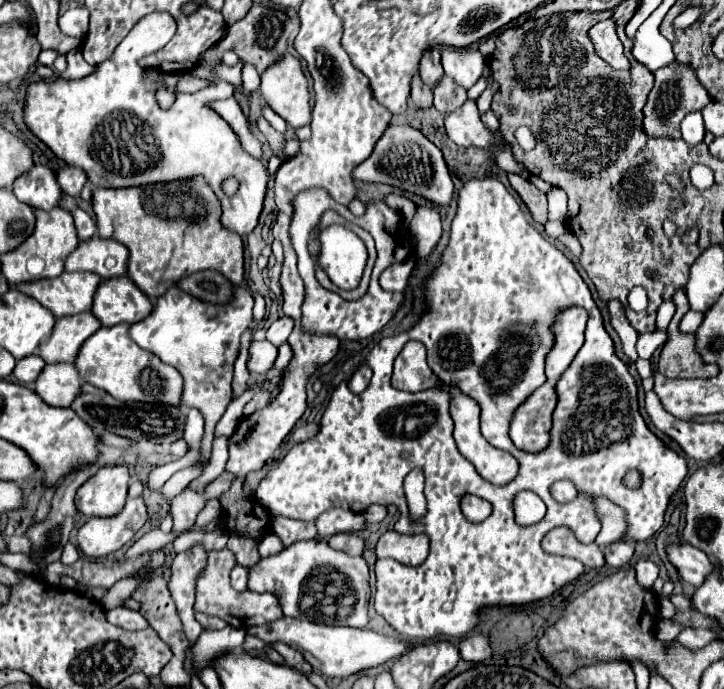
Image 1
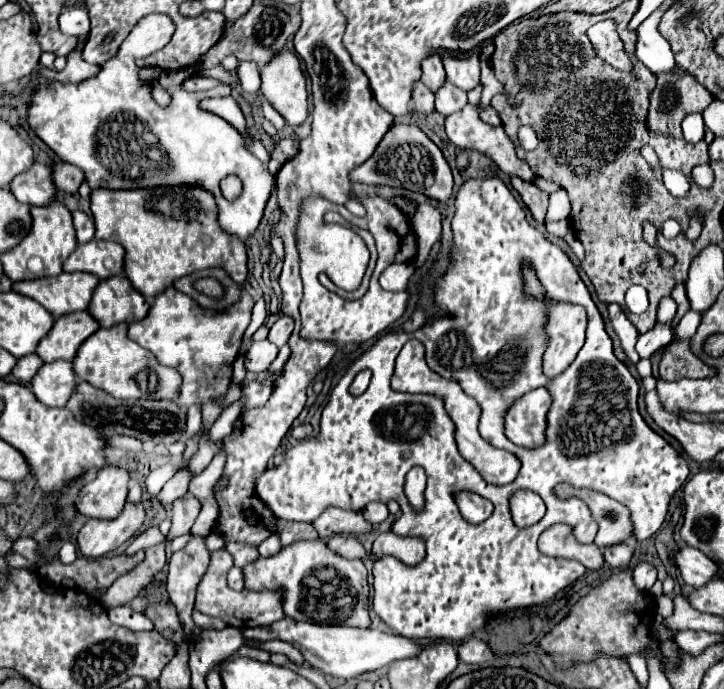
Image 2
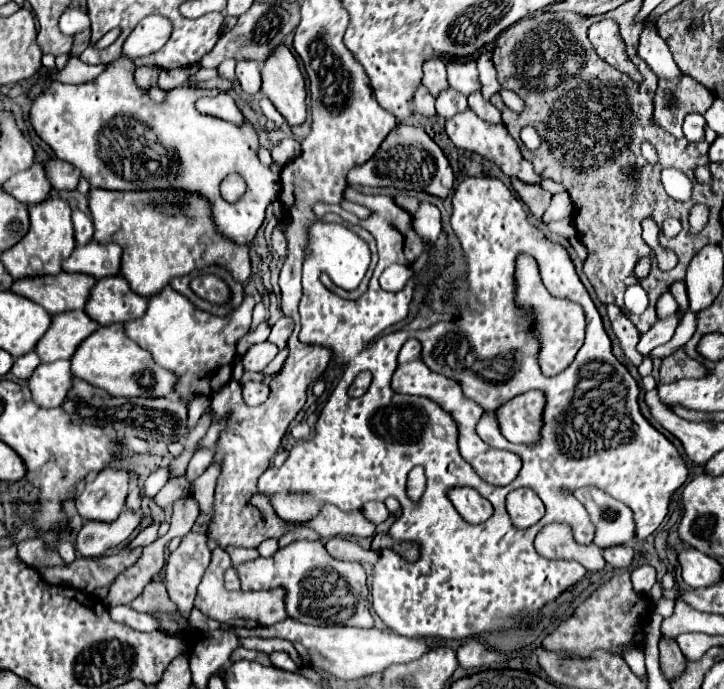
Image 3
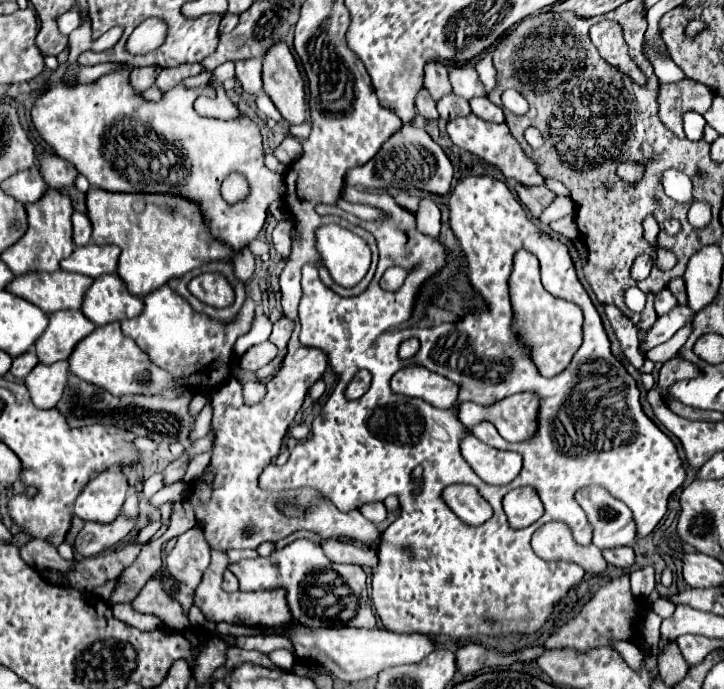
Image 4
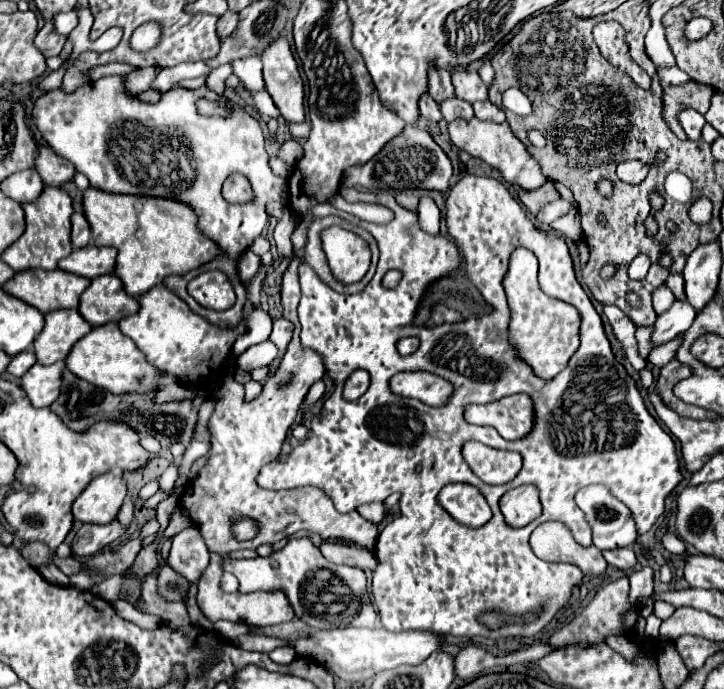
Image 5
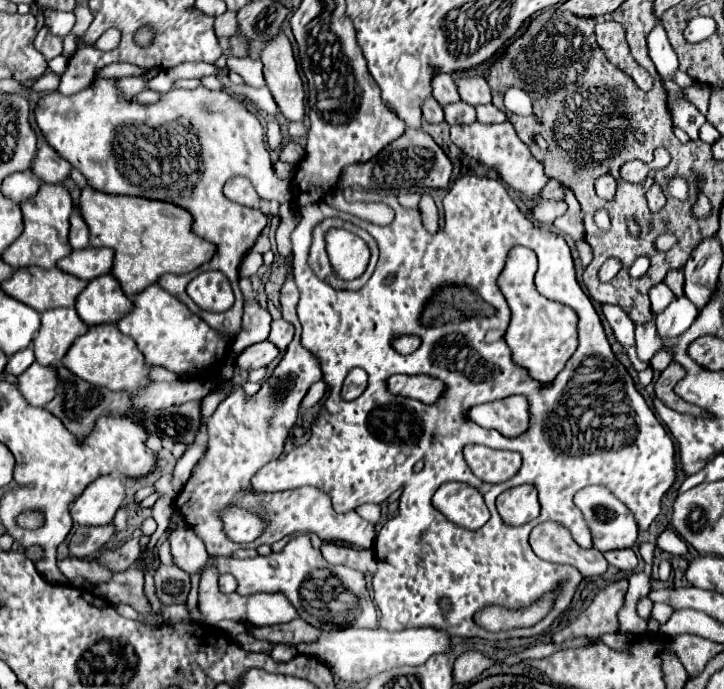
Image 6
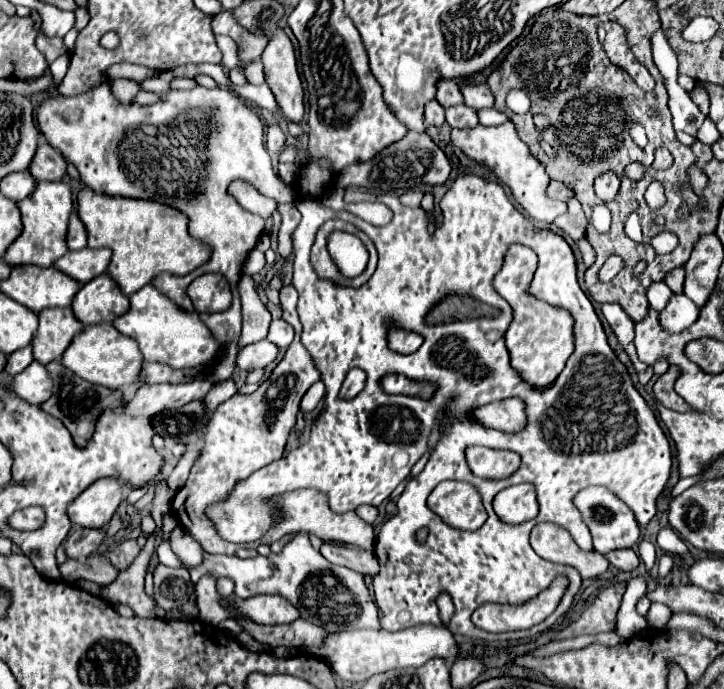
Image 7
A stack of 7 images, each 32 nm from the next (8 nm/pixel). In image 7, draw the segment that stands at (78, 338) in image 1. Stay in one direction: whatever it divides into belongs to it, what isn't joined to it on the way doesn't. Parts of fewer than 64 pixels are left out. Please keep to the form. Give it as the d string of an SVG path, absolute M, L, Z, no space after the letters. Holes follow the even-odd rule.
M44 308L38 312L38 330L32 338L34 360L48 364L60 360L62 352L68 348L72 338L84 326L74 318L70 308Z

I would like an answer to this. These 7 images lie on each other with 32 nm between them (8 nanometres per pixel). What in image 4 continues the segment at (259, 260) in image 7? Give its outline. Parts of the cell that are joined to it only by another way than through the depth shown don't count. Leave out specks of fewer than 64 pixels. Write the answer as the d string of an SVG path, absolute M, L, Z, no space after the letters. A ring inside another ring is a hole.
M90 188L86 192L86 210L92 222L92 242L100 246L114 244L122 250L118 258L118 276L124 280L128 292L138 298L166 284L166 280L184 276L212 260L230 260L240 282L252 278L256 270L256 258L248 248L234 252L232 256L228 246L210 236L202 222L200 208L180 196L120 194Z

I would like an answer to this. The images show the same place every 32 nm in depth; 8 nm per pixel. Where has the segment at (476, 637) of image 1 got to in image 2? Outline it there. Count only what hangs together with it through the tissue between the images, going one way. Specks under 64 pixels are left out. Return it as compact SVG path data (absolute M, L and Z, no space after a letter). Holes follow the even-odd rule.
M468 638L458 646L458 660L474 668L486 668L496 660L496 654L480 638Z

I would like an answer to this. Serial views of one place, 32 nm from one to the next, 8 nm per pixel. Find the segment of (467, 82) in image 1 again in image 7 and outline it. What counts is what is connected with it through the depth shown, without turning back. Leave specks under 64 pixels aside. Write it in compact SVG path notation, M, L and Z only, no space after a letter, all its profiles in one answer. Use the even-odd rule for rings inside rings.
M468 80L468 84L460 84L460 90L462 90L464 100L470 108L474 108L474 110L494 108L494 96L484 82Z

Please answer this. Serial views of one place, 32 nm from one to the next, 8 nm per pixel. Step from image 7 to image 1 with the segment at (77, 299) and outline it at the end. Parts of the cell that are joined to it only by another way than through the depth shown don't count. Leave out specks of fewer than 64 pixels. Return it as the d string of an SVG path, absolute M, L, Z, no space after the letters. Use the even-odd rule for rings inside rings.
M128 276L102 280L92 304L92 314L102 326L114 326L120 322L134 324L144 320L152 312L152 302L132 286Z

